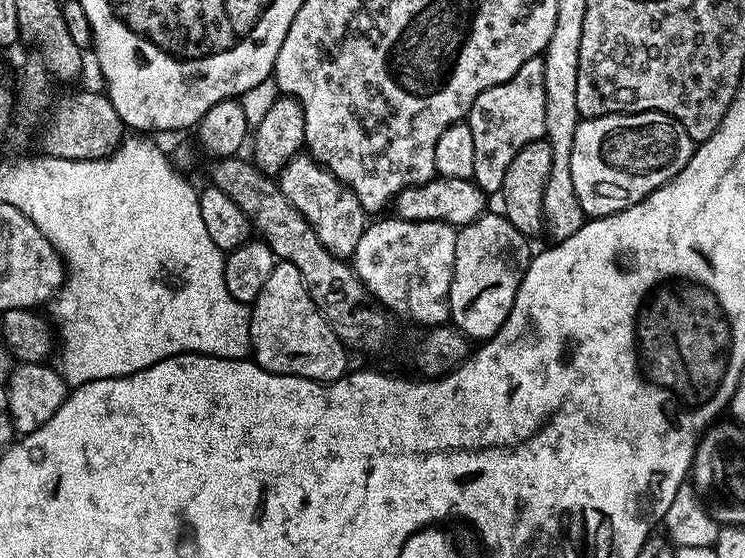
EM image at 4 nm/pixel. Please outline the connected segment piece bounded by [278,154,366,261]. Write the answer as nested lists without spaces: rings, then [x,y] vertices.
[[[297,154],[278,174],[278,183],[282,194],[290,198],[294,210],[310,222],[314,234],[318,234],[318,242],[340,260],[351,258],[354,250],[358,250],[358,241],[366,227],[366,213],[362,202],[358,202],[358,194],[354,194],[354,190],[343,184],[329,168],[307,154]]]

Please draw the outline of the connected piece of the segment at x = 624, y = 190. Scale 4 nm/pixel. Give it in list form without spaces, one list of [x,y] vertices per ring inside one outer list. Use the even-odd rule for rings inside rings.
[[[630,112],[627,114],[609,114],[607,116],[593,116],[581,119],[579,126],[574,130],[574,146],[570,150],[570,182],[574,182],[574,194],[578,194],[578,202],[582,206],[585,217],[612,216],[615,212],[626,210],[638,202],[642,202],[654,190],[658,190],[666,182],[670,182],[690,162],[694,151],[694,141],[687,130],[680,125],[680,121],[667,112]]]

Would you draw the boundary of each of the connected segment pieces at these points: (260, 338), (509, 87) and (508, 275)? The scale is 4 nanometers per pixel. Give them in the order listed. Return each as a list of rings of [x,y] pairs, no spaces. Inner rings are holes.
[[[285,260],[273,266],[270,278],[266,278],[266,286],[262,286],[258,298],[251,305],[250,315],[251,355],[266,371],[321,382],[338,380],[349,371],[349,353],[314,306],[298,266]]]
[[[543,55],[530,58],[530,62],[514,74],[514,78],[482,90],[470,106],[466,123],[474,136],[471,179],[484,193],[499,193],[514,156],[530,142],[545,139],[546,136],[546,66]]]
[[[485,214],[474,222],[463,225],[457,231],[452,285],[448,295],[448,315],[454,327],[463,332],[469,341],[483,342],[490,339],[506,322],[514,306],[518,286],[528,269],[530,259],[528,244],[530,244],[529,237],[521,234],[502,214],[496,214],[496,216]]]

